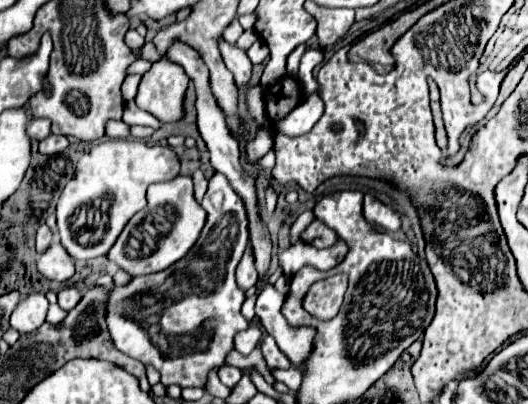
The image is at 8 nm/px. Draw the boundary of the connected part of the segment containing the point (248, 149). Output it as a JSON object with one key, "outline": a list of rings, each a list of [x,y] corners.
{"outline":[[[263,128],[255,138],[251,138],[251,142],[245,146],[245,156],[249,158],[249,162],[257,162],[259,158],[263,158],[269,148],[273,146],[273,138],[269,136],[267,128]]]}

